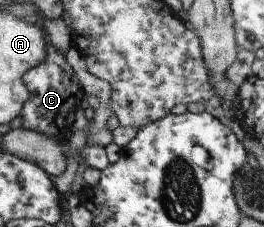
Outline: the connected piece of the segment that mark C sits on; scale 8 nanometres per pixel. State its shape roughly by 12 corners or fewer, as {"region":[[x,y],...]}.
{"region":[[49,44],[46,58],[22,76],[30,96],[21,128],[56,138],[72,133],[66,116],[81,86]]}

